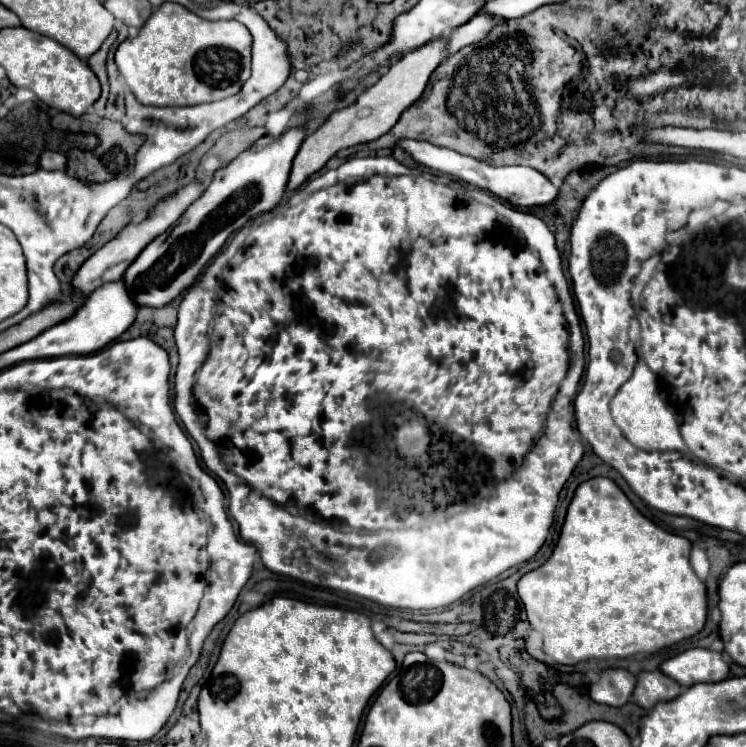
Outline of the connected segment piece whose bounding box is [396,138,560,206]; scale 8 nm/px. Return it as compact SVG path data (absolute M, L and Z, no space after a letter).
M402 138L398 140L396 148L404 150L406 154L412 156L414 162L430 168L430 170L436 170L436 172L442 172L442 174L448 174L456 180L462 180L466 184L472 184L480 190L486 190L506 202L510 202L512 206L548 206L548 204L554 204L556 198L558 198L558 188L544 176L540 174L538 170L534 168L528 168L528 166L490 166L490 164L484 164L480 160L474 160L470 156L464 156L464 154L458 154L450 148L438 148L430 142L422 142L422 140L410 140L410 138Z

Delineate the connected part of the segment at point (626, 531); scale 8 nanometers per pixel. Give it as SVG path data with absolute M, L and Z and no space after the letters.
M600 476L580 484L550 560L518 582L530 624L542 634L544 652L558 664L572 666L588 658L652 654L698 634L706 624L708 596L706 584L690 566L690 550L692 542L688 538L660 528L642 516L614 480Z

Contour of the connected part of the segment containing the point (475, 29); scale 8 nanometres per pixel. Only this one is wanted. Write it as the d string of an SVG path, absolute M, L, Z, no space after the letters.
M476 14L470 22L466 22L464 26L456 28L450 36L448 36L448 52L454 54L458 52L460 48L468 46L468 44L474 44L474 42L480 42L492 28L496 28L500 22L504 22L502 18L498 16L492 16L492 14Z

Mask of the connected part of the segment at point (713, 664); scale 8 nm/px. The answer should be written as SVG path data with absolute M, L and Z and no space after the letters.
M690 648L660 666L670 678L674 678L684 688L694 686L698 682L720 682L728 678L730 664L726 662L722 652L706 650L706 648Z

